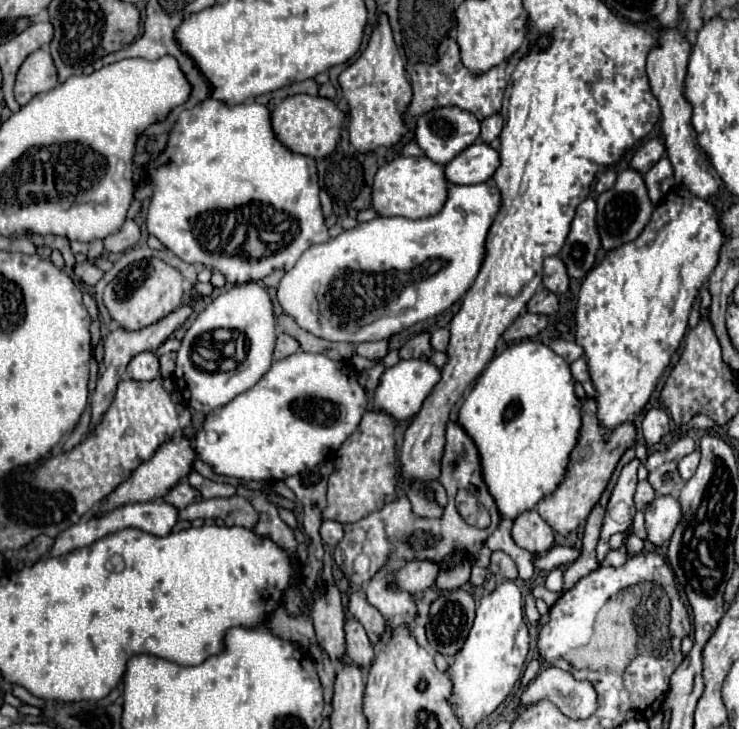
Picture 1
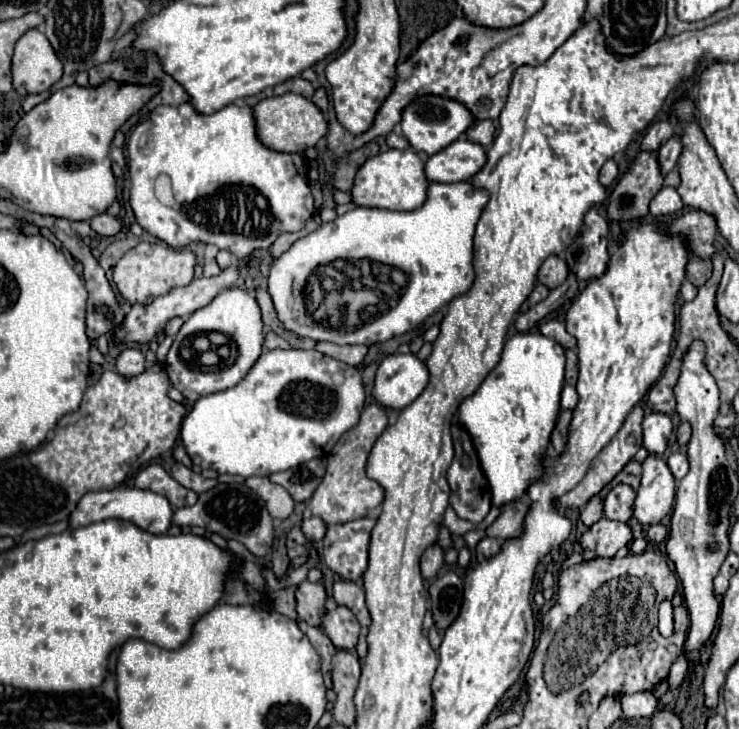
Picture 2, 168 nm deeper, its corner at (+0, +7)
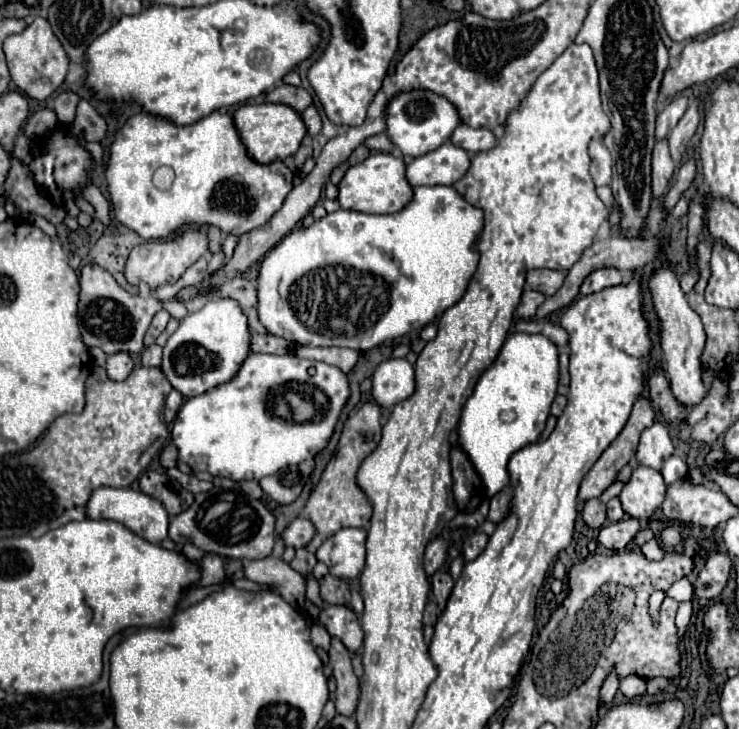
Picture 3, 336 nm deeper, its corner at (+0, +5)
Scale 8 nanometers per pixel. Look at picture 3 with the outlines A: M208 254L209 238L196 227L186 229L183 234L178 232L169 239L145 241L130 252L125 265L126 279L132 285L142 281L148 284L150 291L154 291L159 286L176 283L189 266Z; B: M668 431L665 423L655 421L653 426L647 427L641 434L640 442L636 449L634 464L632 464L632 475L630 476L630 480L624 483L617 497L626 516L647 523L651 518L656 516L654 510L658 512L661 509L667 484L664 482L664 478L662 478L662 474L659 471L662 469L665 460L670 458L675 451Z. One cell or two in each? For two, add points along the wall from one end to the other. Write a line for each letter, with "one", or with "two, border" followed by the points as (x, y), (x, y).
A: one
B: two, border (634, 462), (636, 461), (639, 464), (659, 470)

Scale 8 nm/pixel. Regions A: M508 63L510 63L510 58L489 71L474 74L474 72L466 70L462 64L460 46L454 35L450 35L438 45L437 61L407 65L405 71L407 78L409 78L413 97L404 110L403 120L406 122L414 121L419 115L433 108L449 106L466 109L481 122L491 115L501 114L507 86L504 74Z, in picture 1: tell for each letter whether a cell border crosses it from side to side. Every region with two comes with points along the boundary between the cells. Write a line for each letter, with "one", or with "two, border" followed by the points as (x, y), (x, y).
A: one

